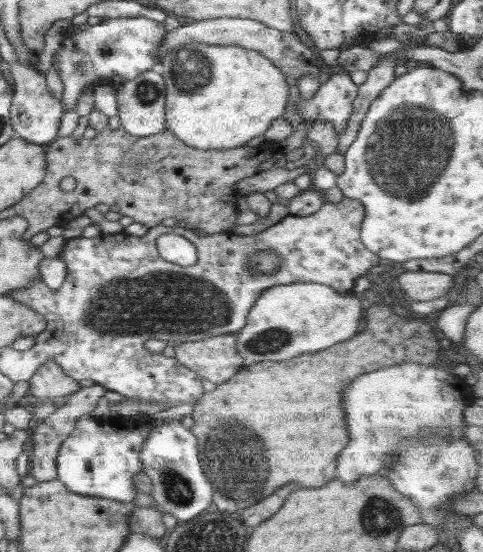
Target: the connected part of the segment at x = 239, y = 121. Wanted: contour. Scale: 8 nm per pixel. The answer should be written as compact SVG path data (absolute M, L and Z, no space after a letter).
M190 42L164 54L159 70L165 82L166 129L190 147L232 149L266 133L288 101L286 76L252 49Z

